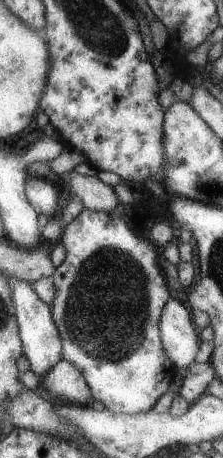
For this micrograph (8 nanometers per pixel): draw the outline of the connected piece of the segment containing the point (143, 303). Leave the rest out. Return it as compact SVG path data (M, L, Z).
M84 208L76 218L70 220L63 228L60 242L66 249L65 261L56 267L54 274L51 276L56 289L53 305L51 306L51 313L58 327L59 335L61 336L63 358L74 364L74 366L77 366L77 369L84 375L91 390L92 400L103 402L108 410L118 414L148 412L153 408L154 404L158 402L158 398L168 390L170 382L172 382L173 376L177 371L173 362L170 362L166 354L161 341L161 334L159 333L159 318L161 317L162 309L171 299L170 292L168 291L168 282L172 281L172 278L164 273L161 267L161 252L156 250L156 244L137 236L128 225L126 225L127 222L124 220L129 214L124 208L111 213Z

